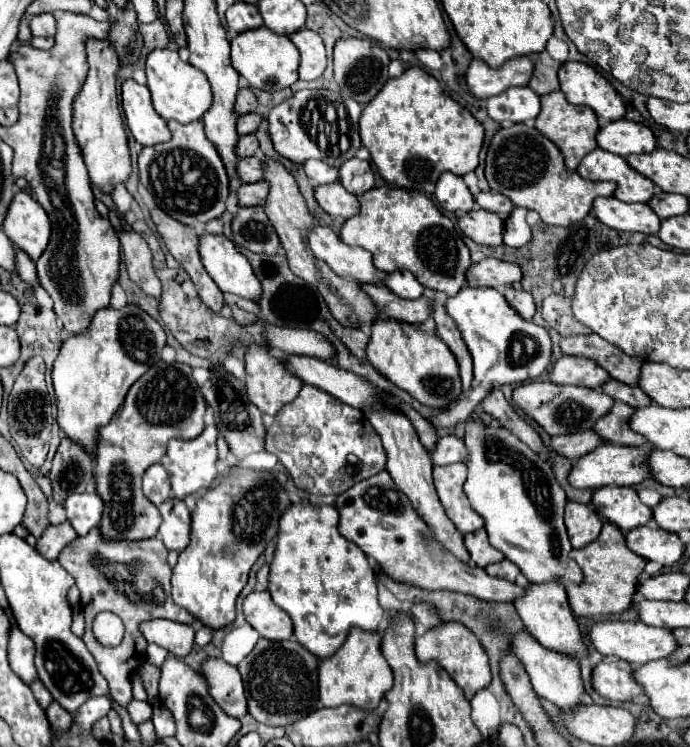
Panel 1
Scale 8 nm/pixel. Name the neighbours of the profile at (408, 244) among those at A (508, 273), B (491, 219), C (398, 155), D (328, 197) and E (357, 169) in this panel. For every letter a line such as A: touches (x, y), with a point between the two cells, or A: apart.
A: touches (466, 271)
B: touches (457, 227)
C: touches (406, 189)
D: touches (358, 209)
E: touches (366, 191)

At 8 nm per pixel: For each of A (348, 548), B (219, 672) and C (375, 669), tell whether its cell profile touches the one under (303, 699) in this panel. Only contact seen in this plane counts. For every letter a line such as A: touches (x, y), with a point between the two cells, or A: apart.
A: touches (306, 648)
B: touches (244, 688)
C: touches (318, 684)

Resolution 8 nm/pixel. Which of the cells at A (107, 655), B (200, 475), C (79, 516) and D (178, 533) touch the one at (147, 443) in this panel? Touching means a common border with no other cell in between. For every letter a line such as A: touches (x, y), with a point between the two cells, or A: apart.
A: touches (123, 539)
B: touches (181, 438)
C: touches (103, 506)
D: touches (161, 521)

